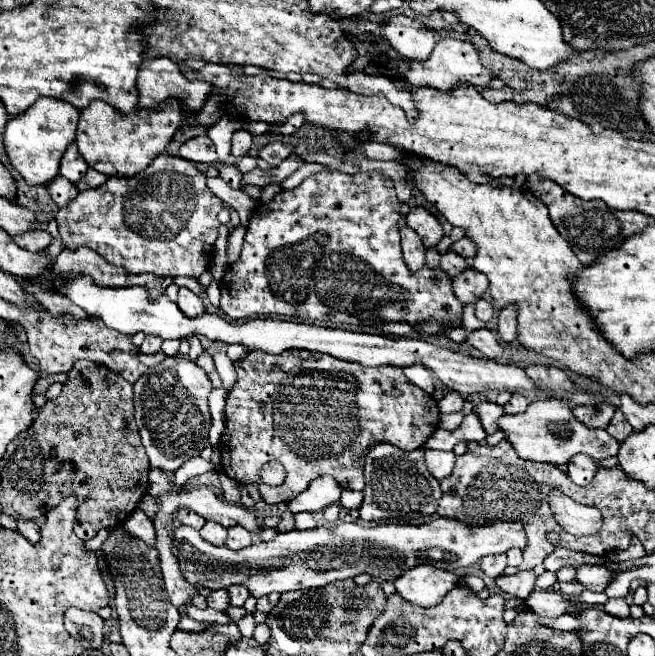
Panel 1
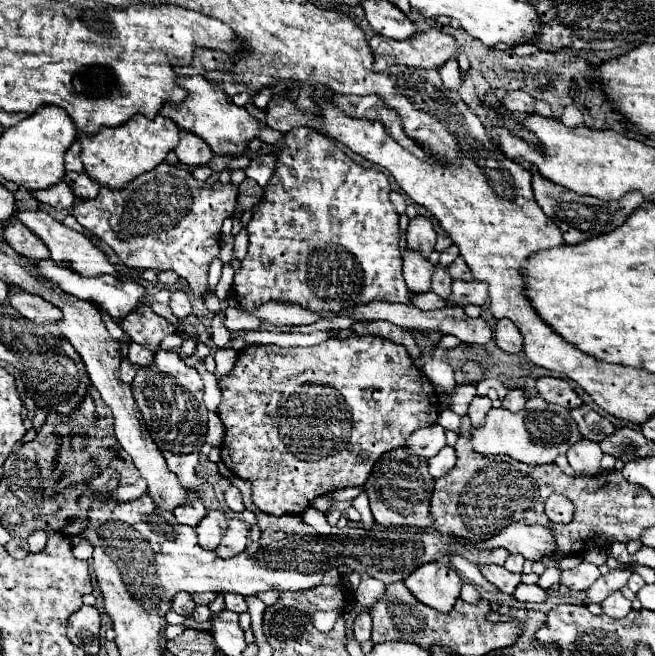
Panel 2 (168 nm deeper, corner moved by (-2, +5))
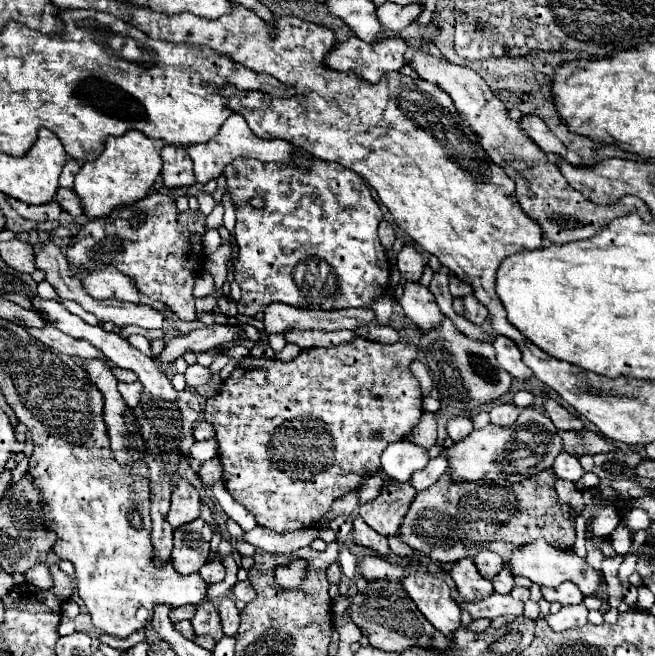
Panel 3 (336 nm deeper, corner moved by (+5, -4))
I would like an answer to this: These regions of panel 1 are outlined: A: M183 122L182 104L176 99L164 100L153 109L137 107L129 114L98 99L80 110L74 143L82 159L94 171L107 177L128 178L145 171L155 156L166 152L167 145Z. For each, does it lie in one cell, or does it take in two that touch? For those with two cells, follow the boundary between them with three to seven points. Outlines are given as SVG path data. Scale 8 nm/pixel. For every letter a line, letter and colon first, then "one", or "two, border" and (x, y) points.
A: one

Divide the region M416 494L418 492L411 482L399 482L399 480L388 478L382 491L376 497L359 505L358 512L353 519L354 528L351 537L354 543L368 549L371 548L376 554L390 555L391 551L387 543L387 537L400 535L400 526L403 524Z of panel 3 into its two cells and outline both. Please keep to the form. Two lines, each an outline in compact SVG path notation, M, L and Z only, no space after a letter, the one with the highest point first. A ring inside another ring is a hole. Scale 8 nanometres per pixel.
M387 479L382 491L372 500L359 505L358 514L378 534L399 536L400 526L415 500L416 488L411 482Z
M358 513L354 516L354 528L352 539L355 544L363 546L380 555L390 555L391 551L387 543L387 537L378 534L372 528L368 527L366 522L359 516Z

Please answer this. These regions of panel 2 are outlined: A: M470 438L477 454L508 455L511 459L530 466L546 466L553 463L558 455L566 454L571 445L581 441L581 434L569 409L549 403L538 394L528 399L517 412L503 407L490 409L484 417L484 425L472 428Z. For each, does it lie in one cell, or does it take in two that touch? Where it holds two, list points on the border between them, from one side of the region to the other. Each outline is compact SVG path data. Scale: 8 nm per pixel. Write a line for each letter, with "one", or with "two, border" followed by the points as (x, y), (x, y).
A: one

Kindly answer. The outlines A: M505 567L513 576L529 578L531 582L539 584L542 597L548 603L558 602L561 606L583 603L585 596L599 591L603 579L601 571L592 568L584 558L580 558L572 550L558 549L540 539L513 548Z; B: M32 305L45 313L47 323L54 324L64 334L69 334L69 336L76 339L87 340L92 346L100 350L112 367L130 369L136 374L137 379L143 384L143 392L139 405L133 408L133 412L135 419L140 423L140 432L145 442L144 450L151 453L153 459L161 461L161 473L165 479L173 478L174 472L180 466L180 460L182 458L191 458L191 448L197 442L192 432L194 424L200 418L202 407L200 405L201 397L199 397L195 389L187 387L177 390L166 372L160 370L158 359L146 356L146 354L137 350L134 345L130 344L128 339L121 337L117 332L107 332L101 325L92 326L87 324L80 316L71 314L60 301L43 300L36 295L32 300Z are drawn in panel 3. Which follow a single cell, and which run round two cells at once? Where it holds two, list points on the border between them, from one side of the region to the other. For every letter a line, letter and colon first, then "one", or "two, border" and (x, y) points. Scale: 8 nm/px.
A: two, border (541, 587), (554, 586), (562, 581), (570, 580), (579, 587), (584, 596)
B: one

